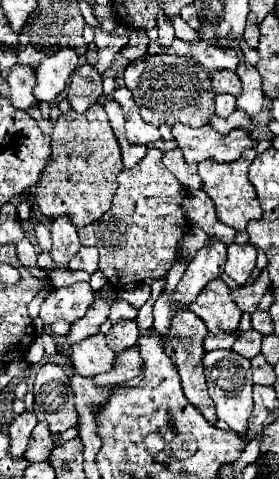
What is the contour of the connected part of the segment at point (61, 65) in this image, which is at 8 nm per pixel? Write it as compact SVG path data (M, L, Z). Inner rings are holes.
M60 49L56 55L42 59L38 67L34 67L34 75L38 77L38 85L34 85L34 97L38 101L54 101L66 87L72 71L78 67L78 53L74 49Z

